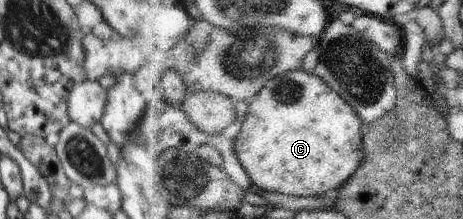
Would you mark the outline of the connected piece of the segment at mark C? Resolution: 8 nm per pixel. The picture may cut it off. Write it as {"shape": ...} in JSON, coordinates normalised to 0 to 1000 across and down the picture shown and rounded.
{"shape":[[[633,320],[624,333],[598,347],[577,384],[577,397],[538,470],[533,543],[525,580],[516,589],[512,689],[523,753],[542,808],[546,836],[594,881],[626,895],[689,895],[702,890],[715,863],[737,863],[773,781],[790,735],[793,694],[788,671],[790,562],[782,553],[778,516],[734,425],[728,425],[695,352],[678,329],[663,333],[659,320]]]}

